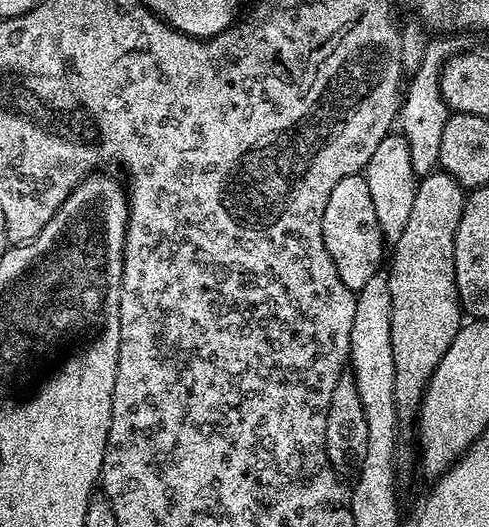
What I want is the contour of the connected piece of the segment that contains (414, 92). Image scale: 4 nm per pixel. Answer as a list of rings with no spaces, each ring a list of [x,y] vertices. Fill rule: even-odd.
[[[434,35],[429,38],[423,65],[409,78],[398,110],[397,124],[412,151],[412,171],[419,179],[439,168],[444,125],[451,115],[442,98],[442,74],[446,62],[459,52],[456,38],[454,35]]]

